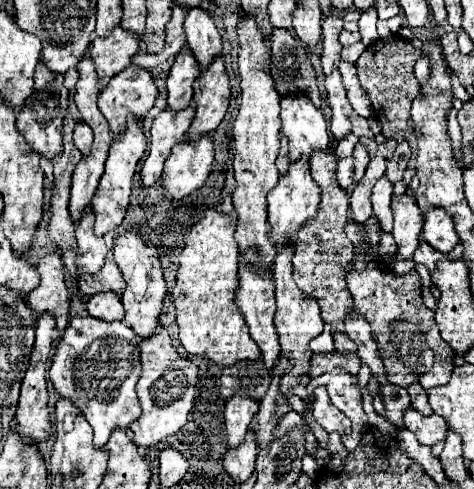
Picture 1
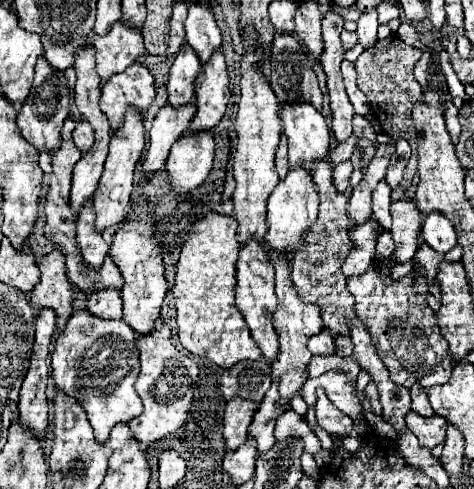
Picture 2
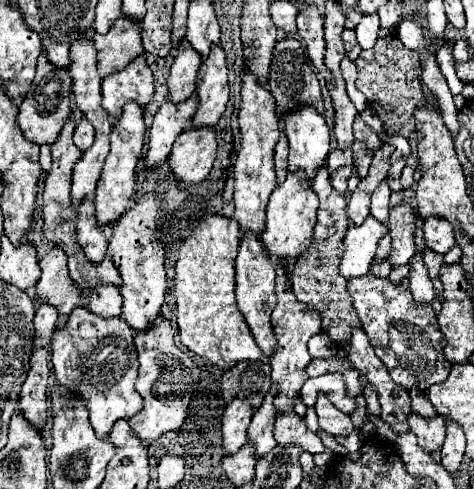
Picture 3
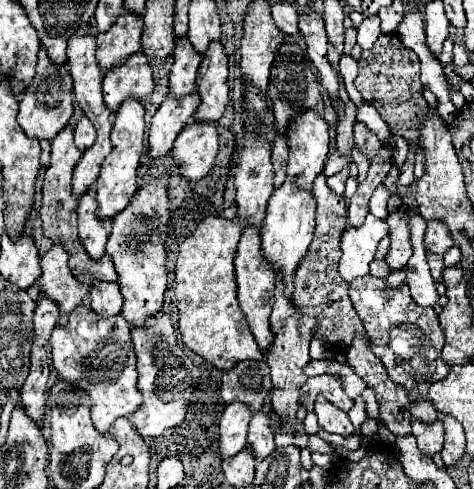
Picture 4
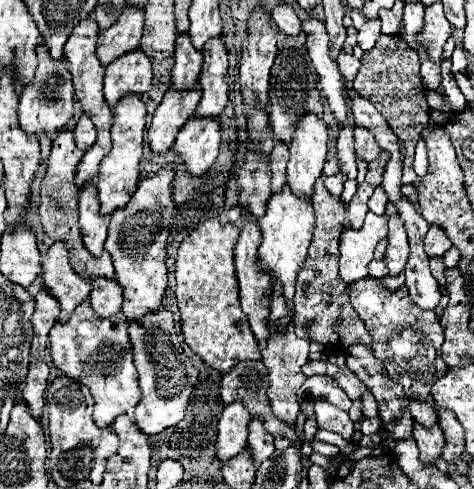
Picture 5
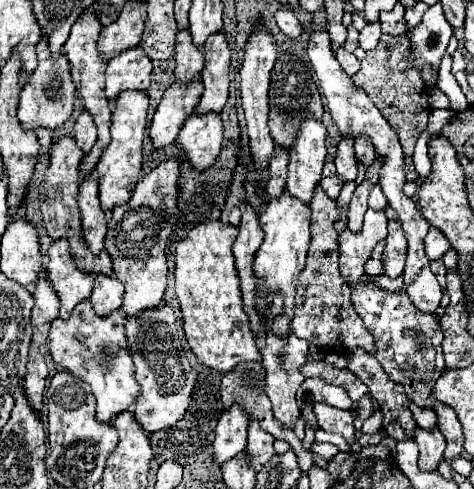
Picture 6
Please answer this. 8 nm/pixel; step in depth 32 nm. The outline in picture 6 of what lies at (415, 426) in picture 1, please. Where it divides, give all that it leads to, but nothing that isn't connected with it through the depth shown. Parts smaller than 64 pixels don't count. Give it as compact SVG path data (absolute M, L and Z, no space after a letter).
M416 428L414 440L416 440L418 448L420 448L420 458L418 458L420 468L428 470L428 472L436 470L438 462L444 458L444 448L446 448L442 432L438 428L434 428L434 430Z

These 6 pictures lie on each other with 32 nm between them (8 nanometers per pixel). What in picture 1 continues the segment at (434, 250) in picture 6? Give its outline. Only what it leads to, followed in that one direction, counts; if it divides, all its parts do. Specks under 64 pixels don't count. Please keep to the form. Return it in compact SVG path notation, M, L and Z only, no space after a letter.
M432 208L424 214L422 236L434 250L442 254L448 254L458 244L458 234L454 230L452 216L448 216L448 212L444 212L442 208Z

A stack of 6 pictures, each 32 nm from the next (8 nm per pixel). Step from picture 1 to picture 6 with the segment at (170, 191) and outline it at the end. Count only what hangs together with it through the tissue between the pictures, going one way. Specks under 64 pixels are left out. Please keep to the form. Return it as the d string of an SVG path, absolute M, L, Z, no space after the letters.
M194 112L184 122L184 128L176 138L176 146L184 152L184 158L188 160L188 164L196 172L202 172L210 168L216 156L220 154L220 146L224 140L222 132L224 128L222 128L220 116L216 114L200 116Z

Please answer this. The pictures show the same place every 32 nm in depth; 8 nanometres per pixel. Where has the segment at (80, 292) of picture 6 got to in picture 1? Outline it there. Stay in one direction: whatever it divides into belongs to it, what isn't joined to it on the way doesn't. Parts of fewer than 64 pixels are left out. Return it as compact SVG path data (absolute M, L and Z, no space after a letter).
M48 254L38 264L40 286L26 298L28 308L34 318L42 314L50 314L56 320L56 328L64 330L68 324L68 288L64 282L64 264L60 254Z

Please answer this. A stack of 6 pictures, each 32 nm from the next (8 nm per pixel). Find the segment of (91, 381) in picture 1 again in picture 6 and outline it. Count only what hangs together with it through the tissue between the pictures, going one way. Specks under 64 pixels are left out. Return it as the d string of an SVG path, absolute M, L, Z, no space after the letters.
M84 300L72 310L68 320L58 318L52 322L48 336L50 354L56 366L90 384L96 398L96 420L102 424L112 422L112 418L124 410L132 410L140 394L140 386L134 378L134 362L130 358L128 340L124 334L124 320L126 316L122 312L100 318L92 310L90 300Z

